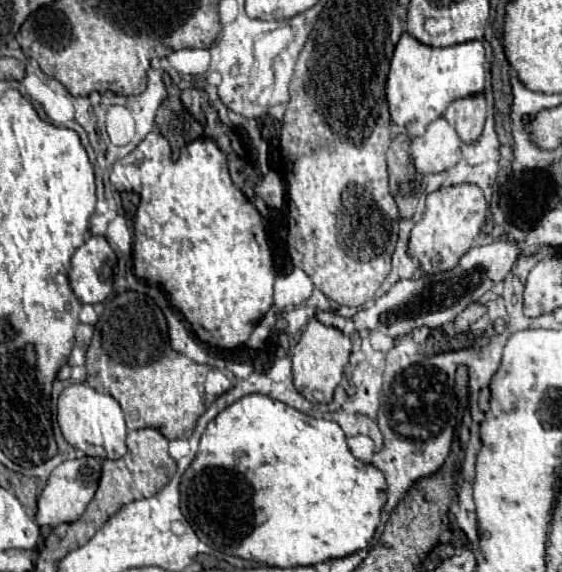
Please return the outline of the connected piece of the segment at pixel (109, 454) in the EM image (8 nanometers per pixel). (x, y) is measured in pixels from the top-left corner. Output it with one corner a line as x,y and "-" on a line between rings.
71,384
67,386
57,402
57,422
63,438
77,450
85,452
93,458
109,458
119,460
127,454
125,446
125,418
117,404
117,400
109,394
99,394
87,384

